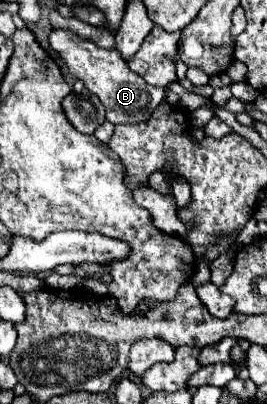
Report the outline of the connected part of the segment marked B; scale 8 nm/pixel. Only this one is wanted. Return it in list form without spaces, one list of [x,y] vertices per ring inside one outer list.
[[[56,29],[50,33],[50,47],[60,53],[60,57],[66,61],[70,73],[76,79],[82,79],[86,89],[98,95],[102,105],[106,107],[106,121],[114,125],[128,125],[128,123],[144,123],[152,117],[156,107],[164,103],[166,91],[162,87],[152,87],[140,79],[126,61],[120,57],[116,49],[102,49],[94,45],[92,41],[84,41],[78,35],[66,31],[66,29]]]

